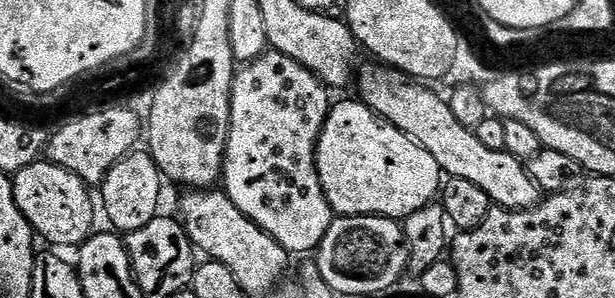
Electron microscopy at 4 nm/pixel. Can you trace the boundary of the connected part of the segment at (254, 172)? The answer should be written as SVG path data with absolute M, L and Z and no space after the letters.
M268 50L262 56L258 56L256 60L251 61L250 64L240 67L235 73L235 81L231 87L231 125L227 135L227 149L223 155L222 191L226 192L233 202L233 206L237 206L237 210L241 210L241 214L245 214L253 222L257 222L257 226L261 226L261 230L265 230L273 239L281 242L281 246L288 254L295 254L295 252L314 253L325 238L333 219L331 207L325 198L325 190L321 186L321 178L317 174L317 162L315 161L319 135L325 126L327 116L331 113L333 103L332 97L329 98L327 95L329 95L329 89L322 80L317 79L309 70L305 70L305 66L293 62L293 58L274 50Z

